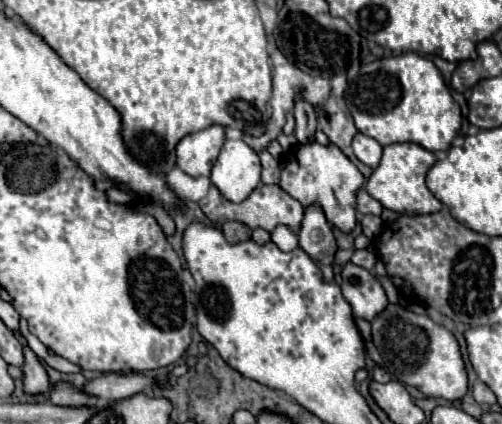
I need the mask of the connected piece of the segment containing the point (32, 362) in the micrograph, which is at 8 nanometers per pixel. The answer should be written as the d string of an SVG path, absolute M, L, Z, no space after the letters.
M24 344L24 364L22 364L22 372L24 372L24 392L30 396L36 394L46 394L50 390L50 378L40 362L40 358L32 352L30 346Z

